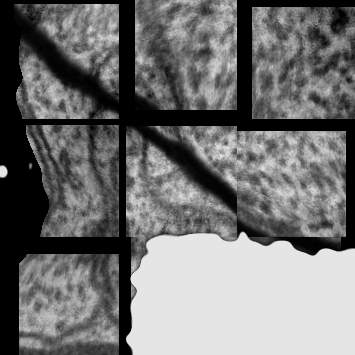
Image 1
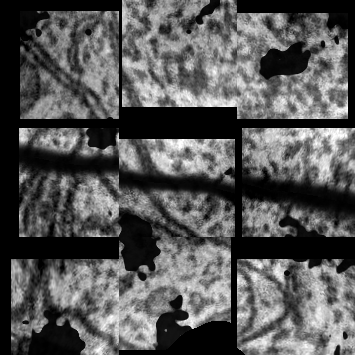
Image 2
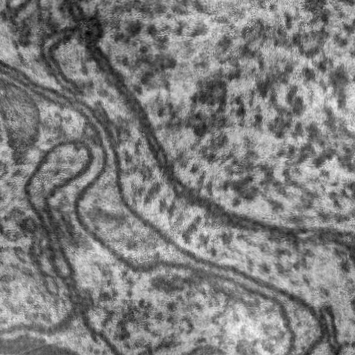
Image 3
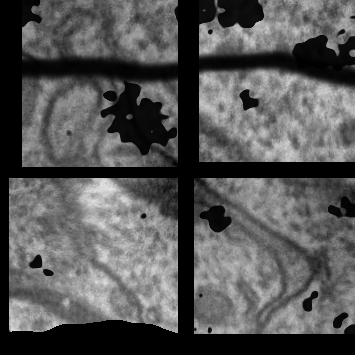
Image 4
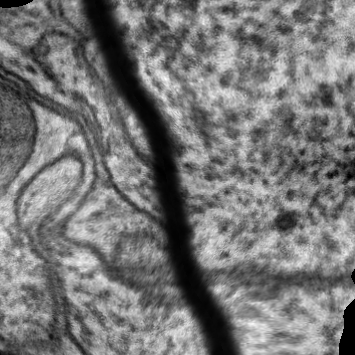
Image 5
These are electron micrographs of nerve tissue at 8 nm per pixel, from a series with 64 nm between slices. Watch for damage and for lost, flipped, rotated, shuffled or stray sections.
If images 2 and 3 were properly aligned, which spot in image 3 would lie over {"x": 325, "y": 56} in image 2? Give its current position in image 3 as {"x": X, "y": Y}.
{"x": 343, "y": 16}

